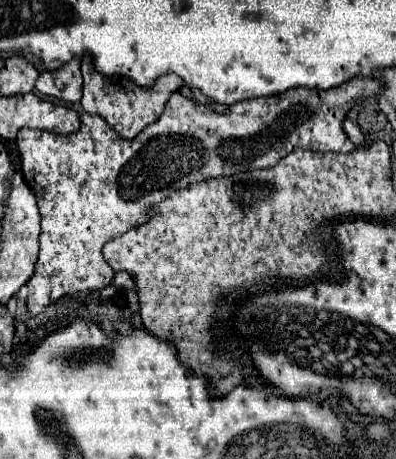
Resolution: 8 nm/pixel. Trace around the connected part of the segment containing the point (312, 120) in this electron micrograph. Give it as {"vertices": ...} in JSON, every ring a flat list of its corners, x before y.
{"vertices":[[352,77,344,85,328,91,298,87,282,93,282,97,270,95,246,99,234,103,226,113,214,113,206,105,200,105,180,93,172,93,160,119,154,125,148,125,132,141,118,137,118,133,110,129,102,117,88,113,82,115,80,131,68,137,40,129,20,129,18,151,22,155,22,175,32,189,42,215,40,255,32,279,26,283,30,293,26,299,28,311,32,315,40,315,50,303,68,293,86,289,94,291,110,285,114,273,110,273,110,265,102,257,104,243,124,235,132,227,148,223,152,207,164,201,172,191,186,189,190,183,200,183,206,179,274,167,294,149,350,153,356,147,342,129,346,113,354,103,360,103,366,97,374,97,378,89,380,81,374,81,372,77]]}

